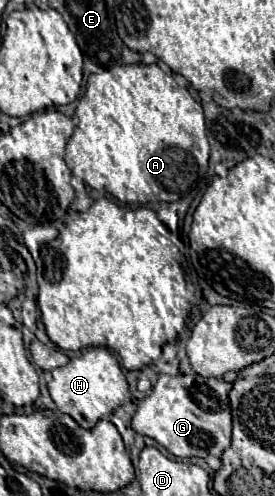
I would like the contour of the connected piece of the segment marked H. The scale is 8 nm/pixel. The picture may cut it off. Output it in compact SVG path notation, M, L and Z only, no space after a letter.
M88 348L78 358L72 358L66 366L60 366L60 368L52 370L50 374L52 374L52 378L48 382L48 390L50 390L52 400L56 402L60 412L70 414L82 428L92 428L100 418L112 414L118 406L124 406L130 402L130 388L128 388L126 376L120 370L116 356L108 348Z

